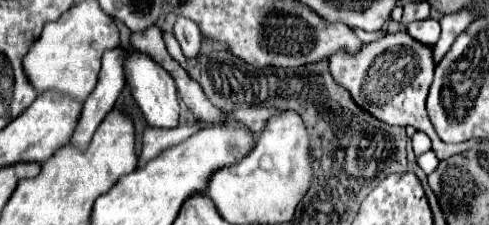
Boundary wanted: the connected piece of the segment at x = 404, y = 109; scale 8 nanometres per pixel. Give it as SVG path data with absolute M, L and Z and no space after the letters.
M406 31L384 33L380 39L364 43L354 57L350 57L350 53L336 53L330 57L330 71L332 77L352 93L354 101L362 109L370 111L388 125L414 125L418 131L424 131L432 139L432 149L436 151L438 159L448 159L450 155L466 151L472 145L472 141L446 145L434 133L424 107L428 87L434 77L434 47L418 45L418 41L410 39Z

